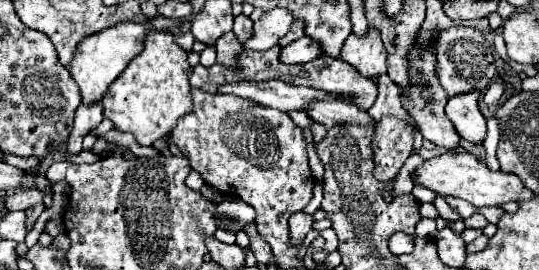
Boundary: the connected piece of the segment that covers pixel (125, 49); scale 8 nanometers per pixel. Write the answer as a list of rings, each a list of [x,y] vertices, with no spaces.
[[[156,16],[150,18],[142,24],[138,22],[130,22],[130,24],[116,24],[110,26],[108,30],[102,30],[98,34],[92,34],[88,38],[84,38],[84,42],[80,42],[80,46],[76,48],[76,56],[72,60],[70,66],[70,74],[76,80],[76,84],[80,86],[80,94],[82,94],[82,102],[90,104],[96,100],[102,100],[104,90],[108,90],[108,86],[126,70],[126,66],[144,50],[144,38],[148,32],[160,32],[160,30],[168,30],[174,36],[182,36],[186,32],[190,32],[190,22],[188,20],[178,20],[178,18],[164,18],[164,16]]]

